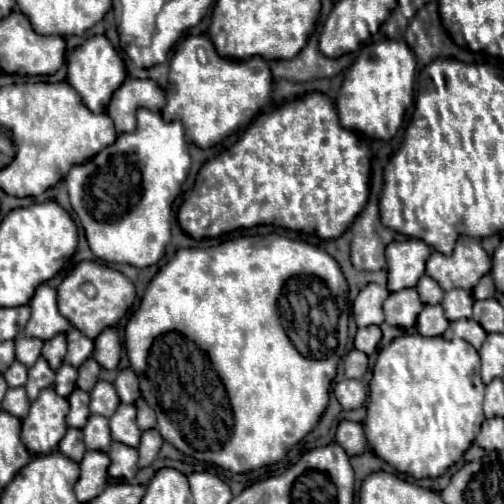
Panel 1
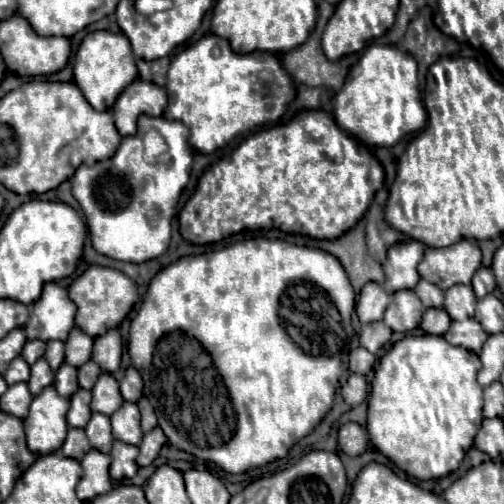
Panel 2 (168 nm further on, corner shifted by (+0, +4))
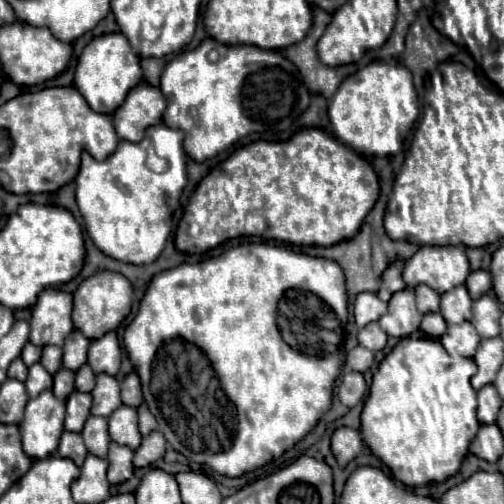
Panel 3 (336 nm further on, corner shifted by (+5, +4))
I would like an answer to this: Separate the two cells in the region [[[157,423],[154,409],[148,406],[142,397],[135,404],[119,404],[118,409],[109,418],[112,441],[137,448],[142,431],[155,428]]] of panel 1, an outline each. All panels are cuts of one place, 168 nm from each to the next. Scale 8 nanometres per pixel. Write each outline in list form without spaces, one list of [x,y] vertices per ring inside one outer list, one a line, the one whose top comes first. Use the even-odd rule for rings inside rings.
[[[142,397],[135,402],[137,408],[137,426],[140,430],[150,430],[155,428],[157,423],[156,413],[154,409],[148,406],[145,400]]]
[[[119,404],[118,409],[109,418],[112,441],[137,448],[142,431],[137,426],[137,408],[135,404]]]

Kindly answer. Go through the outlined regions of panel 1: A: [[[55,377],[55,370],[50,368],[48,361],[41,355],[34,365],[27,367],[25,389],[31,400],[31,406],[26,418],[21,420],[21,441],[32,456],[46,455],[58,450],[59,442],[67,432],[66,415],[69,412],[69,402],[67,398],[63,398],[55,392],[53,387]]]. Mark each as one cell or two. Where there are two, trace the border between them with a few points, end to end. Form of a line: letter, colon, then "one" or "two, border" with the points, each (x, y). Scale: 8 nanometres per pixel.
A: two, border (52, 386), (44, 388), (31, 401)

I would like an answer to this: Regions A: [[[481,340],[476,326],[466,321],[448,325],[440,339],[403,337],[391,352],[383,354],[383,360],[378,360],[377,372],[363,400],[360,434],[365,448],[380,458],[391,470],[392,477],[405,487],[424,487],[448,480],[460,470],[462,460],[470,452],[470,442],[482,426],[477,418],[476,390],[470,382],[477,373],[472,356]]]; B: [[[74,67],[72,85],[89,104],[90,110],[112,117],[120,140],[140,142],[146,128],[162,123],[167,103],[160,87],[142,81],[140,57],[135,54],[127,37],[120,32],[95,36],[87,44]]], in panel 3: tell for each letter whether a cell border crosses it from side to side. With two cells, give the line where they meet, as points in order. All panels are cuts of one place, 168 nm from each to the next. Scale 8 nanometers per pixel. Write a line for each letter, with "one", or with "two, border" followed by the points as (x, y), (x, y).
A: two, border (440, 339), (440, 344), (449, 353), (471, 358)
B: two, border (141, 81), (125, 95), (124, 100), (112, 112), (111, 116)

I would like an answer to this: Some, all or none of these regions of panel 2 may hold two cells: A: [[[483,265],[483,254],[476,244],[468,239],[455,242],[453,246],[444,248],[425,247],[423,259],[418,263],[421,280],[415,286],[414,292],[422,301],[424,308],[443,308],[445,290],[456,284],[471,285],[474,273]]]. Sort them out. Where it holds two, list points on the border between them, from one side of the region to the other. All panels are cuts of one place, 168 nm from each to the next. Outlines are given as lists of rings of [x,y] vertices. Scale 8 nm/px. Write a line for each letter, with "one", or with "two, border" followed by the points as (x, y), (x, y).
A: two, border (421, 279), (433, 282), (444, 291)

